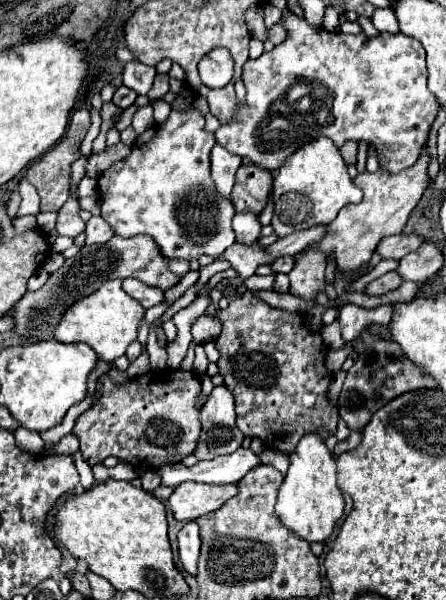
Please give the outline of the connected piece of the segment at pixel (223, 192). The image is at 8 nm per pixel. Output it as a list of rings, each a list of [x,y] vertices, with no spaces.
[[[215,143],[211,149],[211,179],[221,197],[229,199],[231,187],[235,183],[235,171],[241,165],[241,157],[229,153],[225,147]]]

